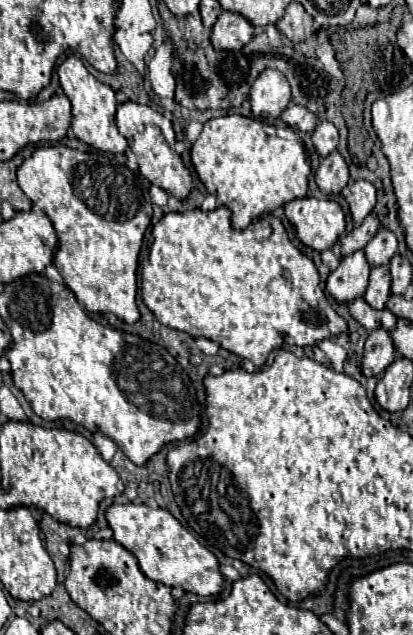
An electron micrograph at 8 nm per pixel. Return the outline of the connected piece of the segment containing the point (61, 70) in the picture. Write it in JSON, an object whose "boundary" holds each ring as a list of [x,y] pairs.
{"boundary":[[[69,54],[61,62],[61,66],[57,68],[57,76],[59,76],[59,84],[61,84],[63,92],[67,94],[69,102],[71,102],[71,114],[73,114],[71,130],[73,130],[73,134],[95,150],[105,150],[105,152],[113,152],[113,154],[125,152],[127,140],[119,134],[117,126],[115,126],[117,100],[115,100],[115,92],[111,90],[111,86],[93,78],[89,74],[89,70],[85,68],[83,60],[77,58],[75,54]]]}

